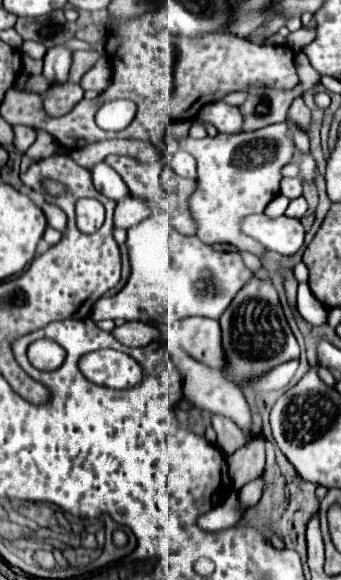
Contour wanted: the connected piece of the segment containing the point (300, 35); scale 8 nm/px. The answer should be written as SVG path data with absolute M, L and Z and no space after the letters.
M302 27L288 35L286 44L291 47L294 52L299 52L303 46L309 44L314 39L315 27Z

